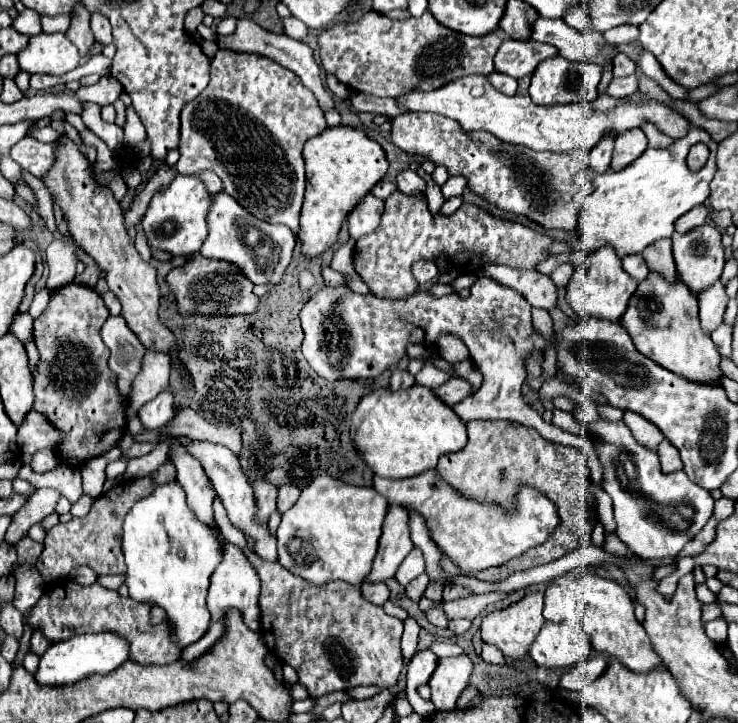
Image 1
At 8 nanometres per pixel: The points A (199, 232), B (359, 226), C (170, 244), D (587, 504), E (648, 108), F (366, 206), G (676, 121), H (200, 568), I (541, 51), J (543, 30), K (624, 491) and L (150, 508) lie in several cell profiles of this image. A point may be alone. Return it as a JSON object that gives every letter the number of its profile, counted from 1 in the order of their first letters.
{"A":1,"B":2,"C":1,"D":3,"E":4,"F":2,"G":4,"H":5,"I":6,"J":7,"K":8,"L":5}

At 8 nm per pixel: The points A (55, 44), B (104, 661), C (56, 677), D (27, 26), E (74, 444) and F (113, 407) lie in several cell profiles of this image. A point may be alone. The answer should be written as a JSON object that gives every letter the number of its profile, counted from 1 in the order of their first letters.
{"A":1,"B":2,"C":2,"D":3,"E":4,"F":4}

